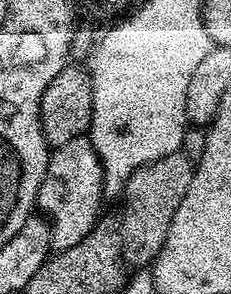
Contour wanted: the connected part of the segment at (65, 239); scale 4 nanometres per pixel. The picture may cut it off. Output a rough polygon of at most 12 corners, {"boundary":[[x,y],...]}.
{"boundary":[[91,137],[49,153],[36,204],[57,251],[90,236],[105,201]]}

